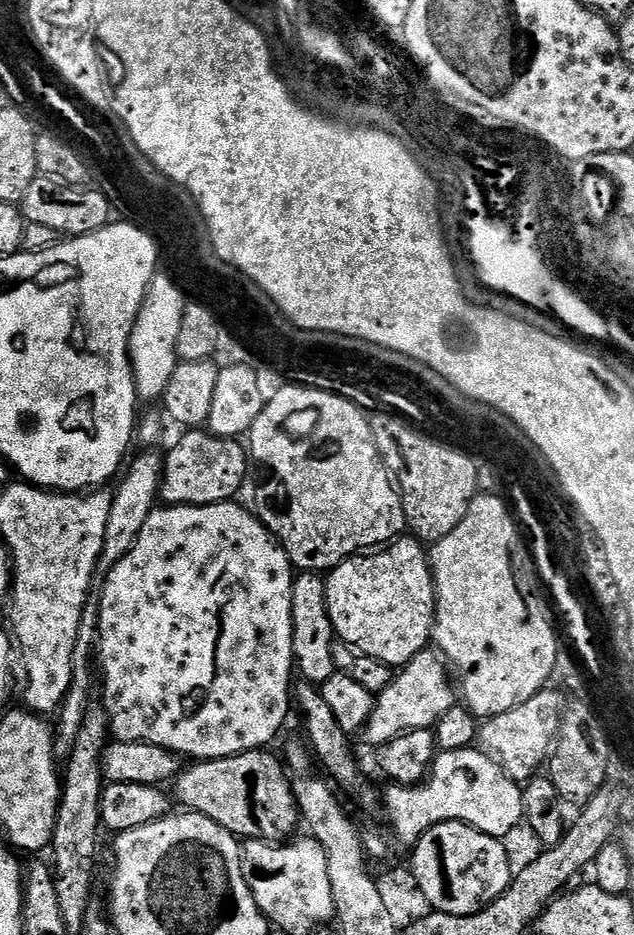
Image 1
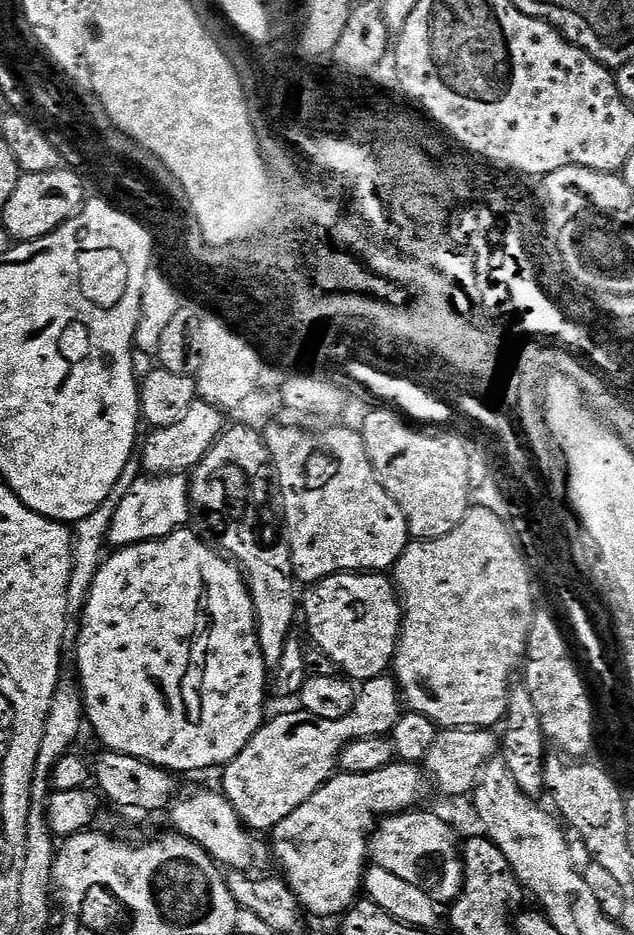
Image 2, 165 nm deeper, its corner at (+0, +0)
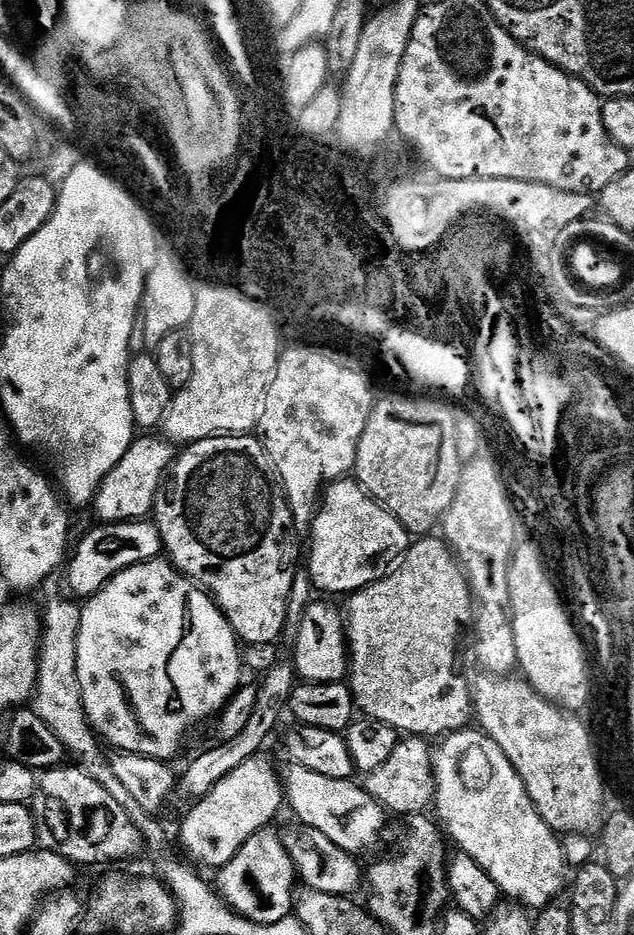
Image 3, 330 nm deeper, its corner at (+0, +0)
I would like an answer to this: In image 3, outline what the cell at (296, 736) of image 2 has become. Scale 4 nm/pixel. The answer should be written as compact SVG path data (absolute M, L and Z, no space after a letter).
M257 754L242 762L238 770L230 770L230 774L226 774L226 778L222 778L222 782L210 790L210 794L199 797L193 804L196 805L180 824L183 855L201 869L219 870L227 866L230 858L238 854L238 850L253 834L273 823L271 820L279 814L280 807L285 807L286 788L275 766L264 754Z

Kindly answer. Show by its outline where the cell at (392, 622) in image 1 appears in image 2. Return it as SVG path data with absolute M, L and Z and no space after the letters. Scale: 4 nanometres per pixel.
M340 572L336 576L328 576L325 580L318 580L307 589L308 592L302 596L302 620L308 623L308 632L312 635L312 640L319 651L324 652L330 658L330 662L335 664L337 669L347 679L353 682L363 682L373 680L385 675L392 668L392 660L396 657L396 647L400 641L400 628L404 625L404 609L400 606L400 597L396 591L396 585L387 575L378 572Z

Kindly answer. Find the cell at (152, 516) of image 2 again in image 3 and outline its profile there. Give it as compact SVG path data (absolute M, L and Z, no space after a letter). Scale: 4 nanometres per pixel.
M147 519L125 520L123 524L101 523L96 527L100 528L90 529L81 538L76 553L74 548L66 564L66 569L68 568L66 588L76 598L93 596L107 580L114 579L122 570L135 564L145 564L147 560L155 560L162 552L160 531L155 523Z

